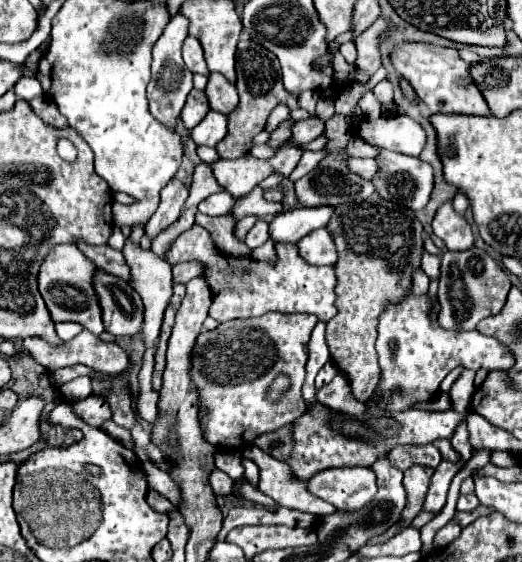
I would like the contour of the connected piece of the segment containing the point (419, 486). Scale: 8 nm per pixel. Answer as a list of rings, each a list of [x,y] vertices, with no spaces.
[[[410,465],[404,471],[404,487],[406,487],[406,495],[408,495],[406,511],[402,511],[402,519],[390,531],[380,535],[378,539],[372,539],[372,543],[388,541],[390,537],[400,533],[404,527],[408,527],[414,521],[414,517],[422,511],[422,505],[424,505],[424,499],[426,499],[426,491],[428,491],[428,483],[430,483],[432,473],[434,473],[434,469],[426,467],[426,465]]]

